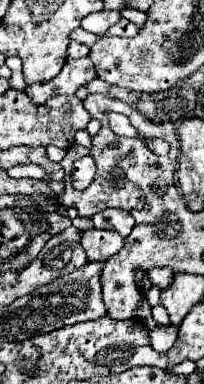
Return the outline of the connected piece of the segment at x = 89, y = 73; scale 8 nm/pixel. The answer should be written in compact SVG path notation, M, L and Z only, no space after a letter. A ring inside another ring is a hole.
M79 58L79 60L67 60L61 72L51 80L51 82L39 82L29 86L25 92L31 96L35 104L43 104L43 100L51 96L71 96L75 94L81 86L91 82L95 78L95 68L89 58Z

